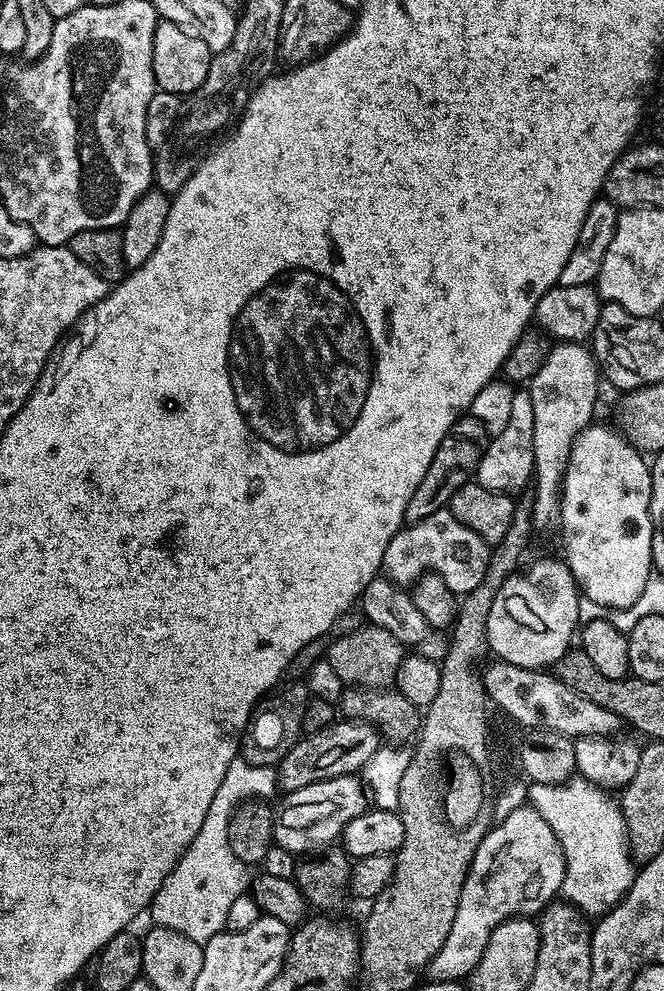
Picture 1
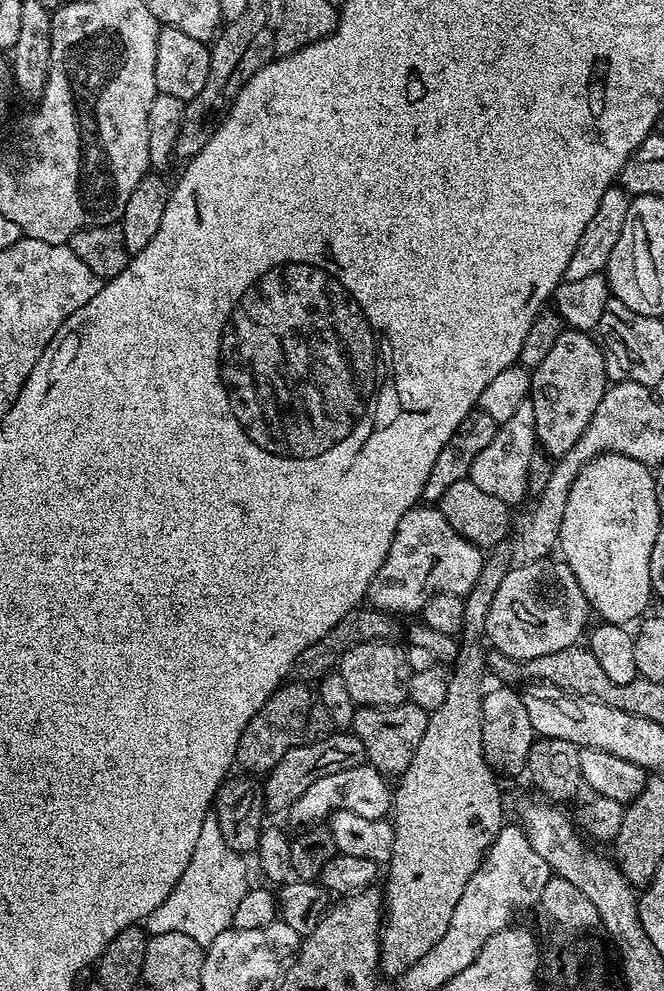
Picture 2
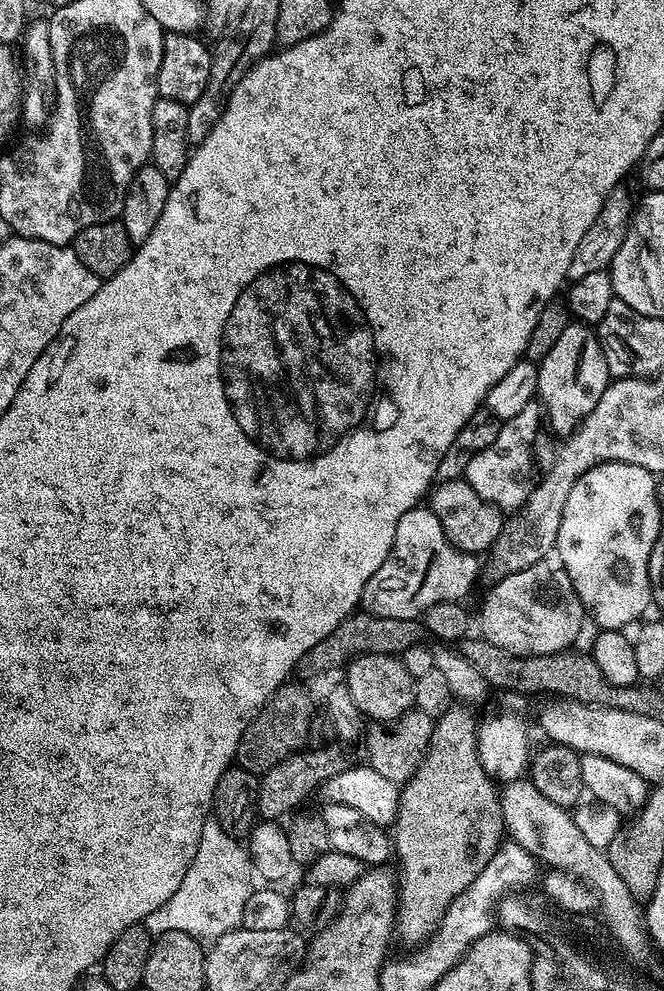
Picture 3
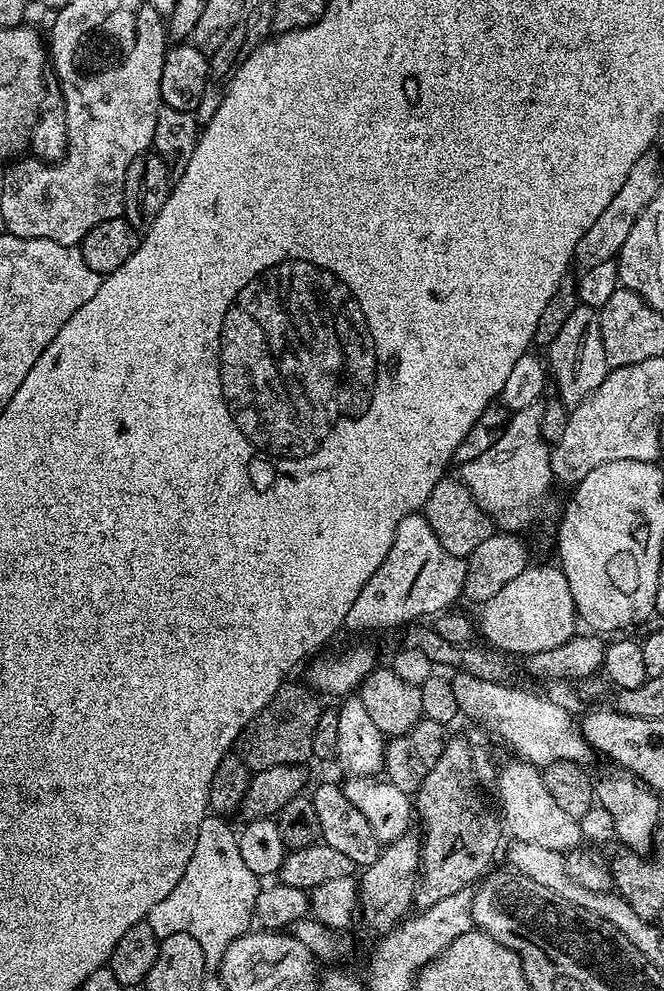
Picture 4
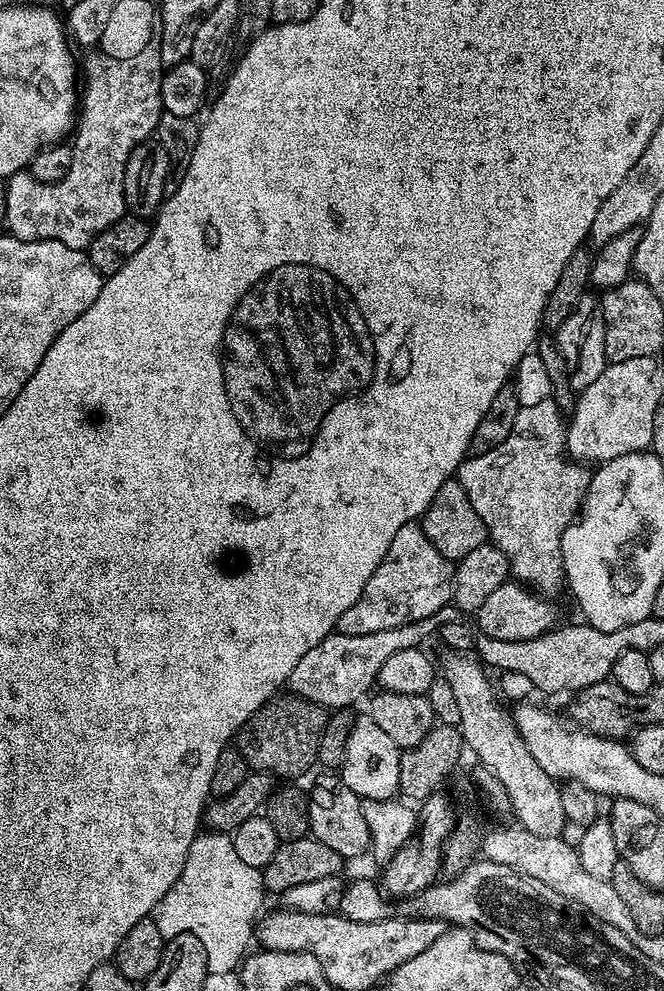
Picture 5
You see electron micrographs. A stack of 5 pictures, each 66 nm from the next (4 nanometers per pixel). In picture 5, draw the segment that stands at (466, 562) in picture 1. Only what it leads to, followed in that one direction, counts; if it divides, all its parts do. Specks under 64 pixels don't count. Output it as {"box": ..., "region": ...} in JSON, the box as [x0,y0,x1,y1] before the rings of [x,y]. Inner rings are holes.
{"box":[336,522,453,634],"region":[[[413,522],[402,526],[398,534],[394,534],[394,542],[390,542],[390,550],[386,550],[386,558],[374,570],[370,582],[366,582],[366,590],[362,590],[362,598],[342,614],[336,623],[336,631],[342,634],[374,634],[374,630],[390,630],[394,626],[406,626],[410,622],[418,622],[427,616],[437,615],[439,608],[449,607],[452,599],[453,561],[447,560],[438,550],[434,550],[434,542],[426,538],[423,527]]]}

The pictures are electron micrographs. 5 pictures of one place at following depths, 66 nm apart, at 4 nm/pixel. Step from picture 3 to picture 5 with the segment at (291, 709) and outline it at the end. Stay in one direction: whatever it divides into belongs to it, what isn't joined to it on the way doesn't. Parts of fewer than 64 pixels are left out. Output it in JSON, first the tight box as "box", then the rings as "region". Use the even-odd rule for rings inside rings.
{"box":[234,694,329,778],"region":[[[277,694],[242,725],[234,737],[234,746],[249,769],[271,772],[276,778],[300,776],[317,763],[318,742],[322,742],[322,730],[328,718],[329,713],[320,704],[303,700],[301,696]]]}

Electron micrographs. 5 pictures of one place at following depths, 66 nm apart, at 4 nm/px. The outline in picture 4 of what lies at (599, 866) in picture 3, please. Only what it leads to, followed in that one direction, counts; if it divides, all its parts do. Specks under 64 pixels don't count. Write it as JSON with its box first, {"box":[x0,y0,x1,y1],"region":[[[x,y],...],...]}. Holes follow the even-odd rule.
{"box":[494,758,583,852],"region":[[[512,758],[508,765],[499,769],[494,780],[494,786],[498,790],[500,809],[503,823],[507,833],[513,835],[517,841],[533,843],[534,846],[543,846],[547,849],[559,852],[570,852],[583,841],[583,834],[578,820],[564,813],[563,809],[555,803],[550,790],[546,788],[543,771],[539,767],[529,764],[525,760]]]}

